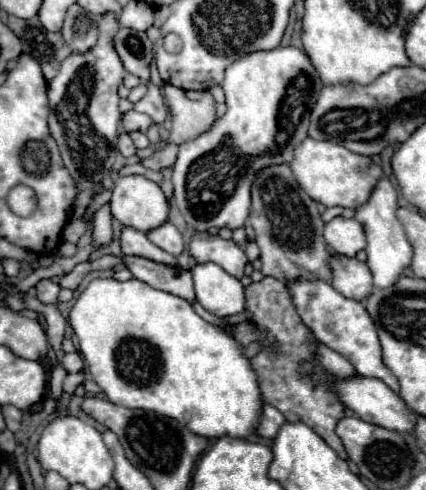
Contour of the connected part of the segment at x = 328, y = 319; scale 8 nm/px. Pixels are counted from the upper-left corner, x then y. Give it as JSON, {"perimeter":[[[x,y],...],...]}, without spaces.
{"perimeter":[[[297,281],[297,283],[287,283],[287,287],[289,287],[291,295],[293,295],[293,303],[295,303],[303,323],[313,331],[313,335],[323,345],[331,347],[333,351],[337,351],[345,359],[349,359],[353,363],[353,367],[357,367],[359,375],[381,379],[395,393],[399,393],[399,383],[383,363],[381,343],[379,343],[379,337],[377,337],[375,325],[373,325],[367,309],[363,307],[363,303],[357,303],[353,299],[343,297],[333,285],[329,285],[325,281],[321,281],[321,283]]]}

